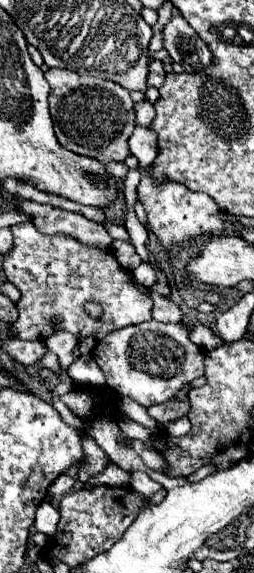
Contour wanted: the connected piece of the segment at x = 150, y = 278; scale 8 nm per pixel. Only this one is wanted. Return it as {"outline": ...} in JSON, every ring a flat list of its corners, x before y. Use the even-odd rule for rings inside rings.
{"outline":[[142,262,134,271,134,278,139,278,141,284,145,284,147,288,155,282,155,268,161,270,161,267,157,263,146,263]]}

